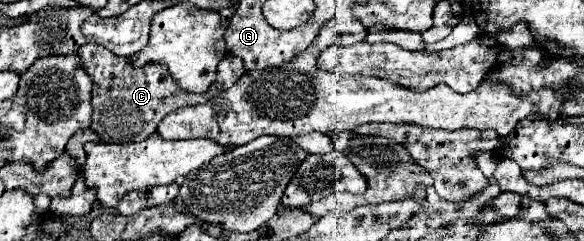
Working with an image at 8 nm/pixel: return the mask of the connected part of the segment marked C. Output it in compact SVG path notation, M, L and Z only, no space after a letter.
M87 43L79 47L77 55L81 57L83 69L93 79L93 123L91 129L97 131L101 143L131 143L131 141L143 141L147 139L161 119L177 109L201 105L215 97L215 93L229 89L237 83L237 79L245 73L243 61L235 55L225 55L219 63L217 71L217 83L205 93L205 95L185 95L185 91L177 91L173 81L169 79L169 73L157 65L153 67L129 67L129 61L125 57L113 55L109 49Z

